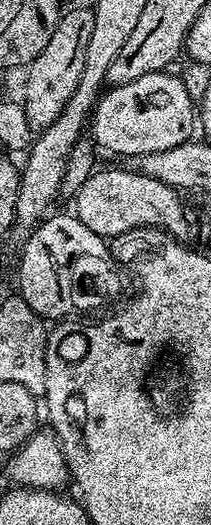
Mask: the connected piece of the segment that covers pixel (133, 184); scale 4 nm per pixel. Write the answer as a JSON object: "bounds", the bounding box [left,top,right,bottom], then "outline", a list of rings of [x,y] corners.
{"bounds":[72,167,194,243],"outline":[[[129,167],[101,169],[91,173],[72,201],[73,212],[88,231],[96,231],[103,239],[113,239],[133,229],[162,229],[183,243],[190,241],[194,217],[182,202],[183,194],[179,190],[160,183],[155,177],[135,173]]]}

